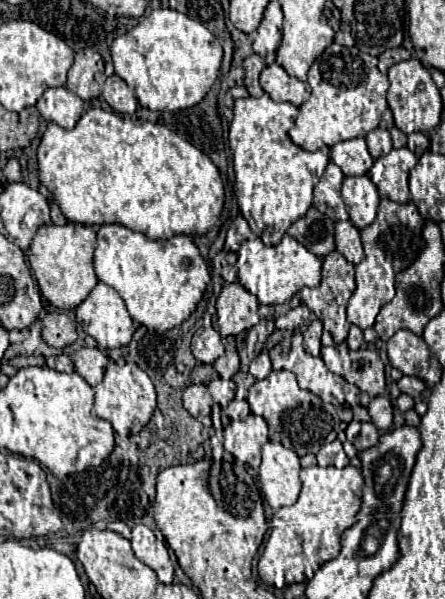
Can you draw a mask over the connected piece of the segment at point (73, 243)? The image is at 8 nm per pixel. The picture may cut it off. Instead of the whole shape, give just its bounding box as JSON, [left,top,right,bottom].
[28,223,98,309]

